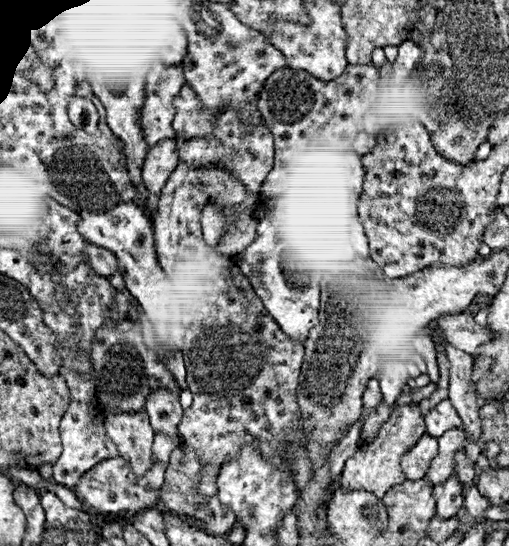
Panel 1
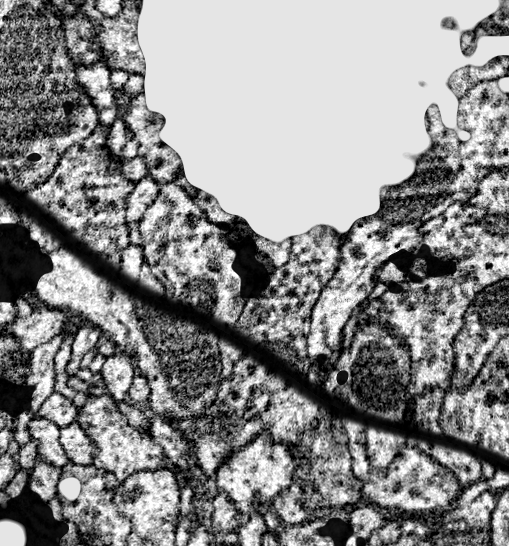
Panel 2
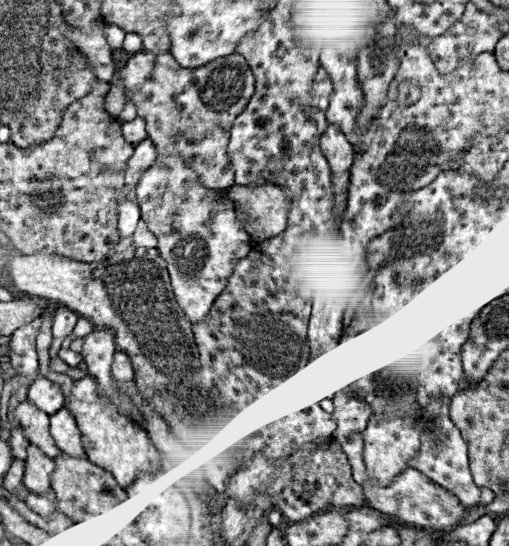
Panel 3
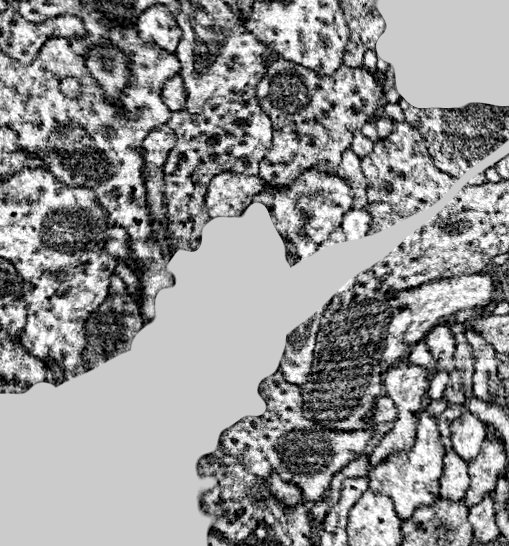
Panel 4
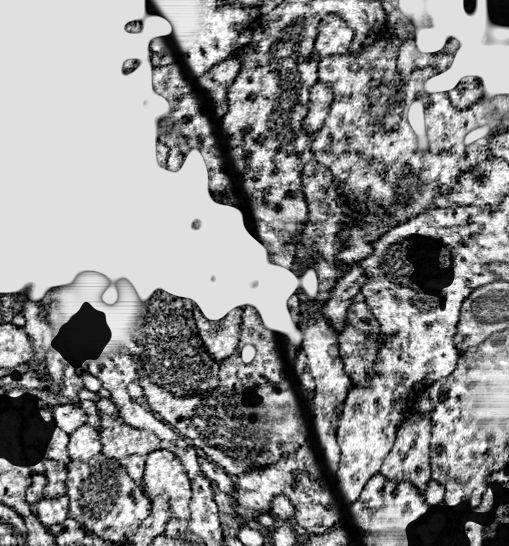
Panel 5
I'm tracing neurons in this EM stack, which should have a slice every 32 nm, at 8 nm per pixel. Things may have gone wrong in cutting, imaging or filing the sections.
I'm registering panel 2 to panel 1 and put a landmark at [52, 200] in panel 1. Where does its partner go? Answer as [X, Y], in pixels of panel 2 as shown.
[451, 207]

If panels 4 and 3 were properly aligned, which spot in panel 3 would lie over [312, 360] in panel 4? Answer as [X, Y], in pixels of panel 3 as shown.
[175, 297]

